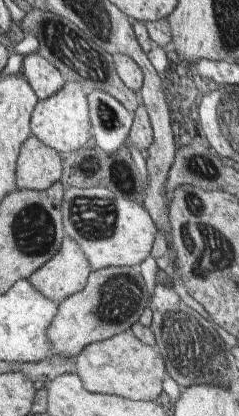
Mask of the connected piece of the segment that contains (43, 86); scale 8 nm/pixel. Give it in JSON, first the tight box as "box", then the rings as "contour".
{"box":[20,52,65,100],"contour":[[[38,52],[23,57],[20,72],[40,100],[55,95],[65,83],[59,70]]]}

